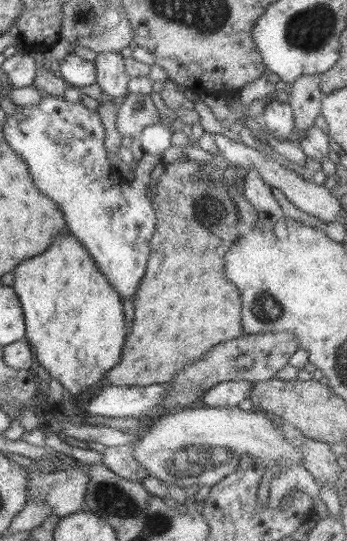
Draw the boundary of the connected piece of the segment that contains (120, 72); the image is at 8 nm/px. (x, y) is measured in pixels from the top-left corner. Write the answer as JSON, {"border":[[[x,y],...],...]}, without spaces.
{"border":[[[108,51],[97,53],[94,61],[96,66],[96,85],[104,93],[111,95],[115,101],[127,96],[128,79],[124,58],[120,52]]]}

